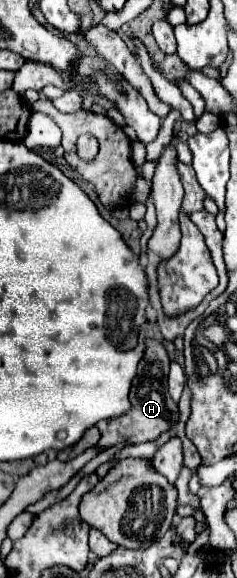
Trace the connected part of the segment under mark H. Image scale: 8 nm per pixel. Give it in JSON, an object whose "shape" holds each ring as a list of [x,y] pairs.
{"shape":[[[147,339],[145,355],[137,367],[137,375],[135,375],[131,391],[129,391],[131,411],[107,421],[107,427],[101,433],[101,441],[99,441],[101,447],[111,447],[119,441],[131,441],[131,443],[155,441],[163,431],[167,431],[177,421],[179,409],[177,409],[177,403],[167,393],[167,385],[165,385],[167,375],[169,375],[169,355],[167,355],[165,347],[155,339]]]}

